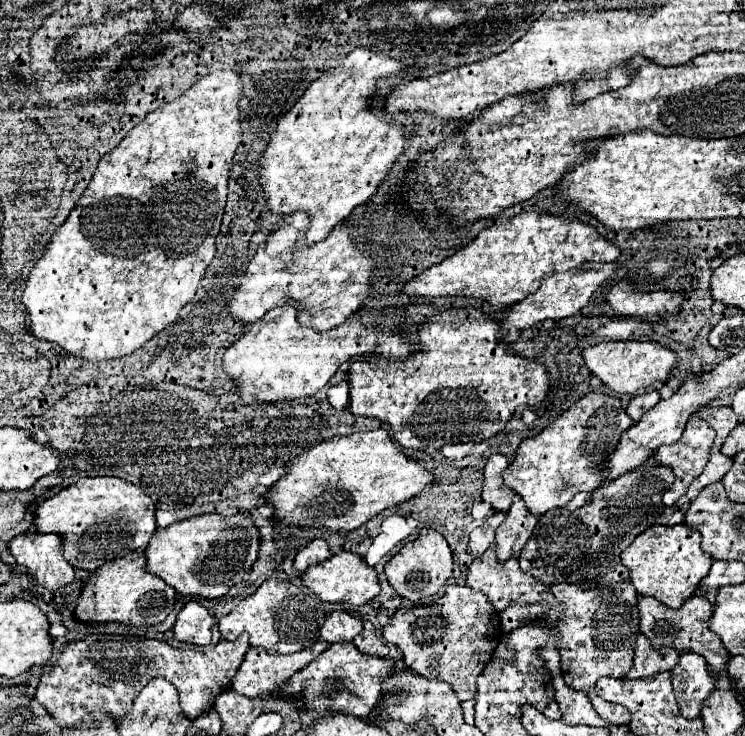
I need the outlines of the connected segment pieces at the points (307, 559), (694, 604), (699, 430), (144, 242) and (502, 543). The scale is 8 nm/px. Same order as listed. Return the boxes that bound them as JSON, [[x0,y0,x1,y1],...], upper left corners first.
[[293,538,331,572],[639,596,729,672],[653,414,715,506],[21,70,243,362],[497,500,537,560]]

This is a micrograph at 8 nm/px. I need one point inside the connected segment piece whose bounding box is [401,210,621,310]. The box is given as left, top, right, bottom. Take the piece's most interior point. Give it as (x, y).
(504, 263)

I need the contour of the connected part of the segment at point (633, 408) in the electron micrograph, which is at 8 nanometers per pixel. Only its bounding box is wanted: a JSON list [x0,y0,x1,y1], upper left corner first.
[627,390,659,422]

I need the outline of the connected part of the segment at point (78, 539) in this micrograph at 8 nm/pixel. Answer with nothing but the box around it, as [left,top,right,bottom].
[33,476,157,572]

